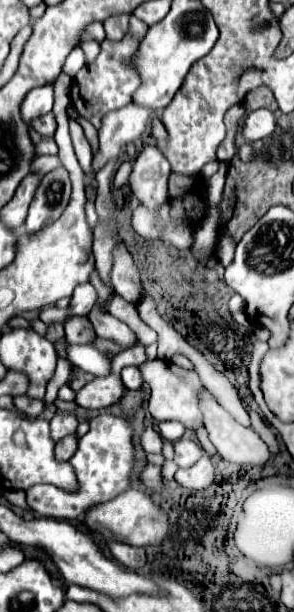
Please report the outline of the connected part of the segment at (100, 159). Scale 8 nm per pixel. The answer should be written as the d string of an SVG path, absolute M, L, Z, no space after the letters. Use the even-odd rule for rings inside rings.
M125 105L113 113L107 113L99 129L99 153L93 157L95 171L105 165L105 161L119 155L121 147L137 141L151 127L151 109L141 105Z

